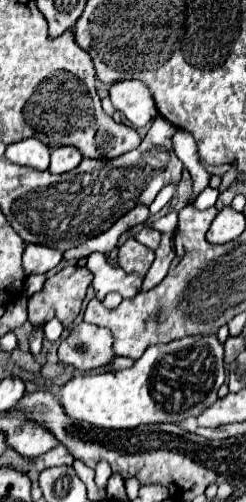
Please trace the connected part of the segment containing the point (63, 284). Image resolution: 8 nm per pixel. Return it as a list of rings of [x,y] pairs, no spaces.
[[[67,266],[47,278],[43,290],[29,298],[29,322],[45,324],[57,318],[63,328],[69,328],[81,310],[91,280],[93,274],[79,266]]]

